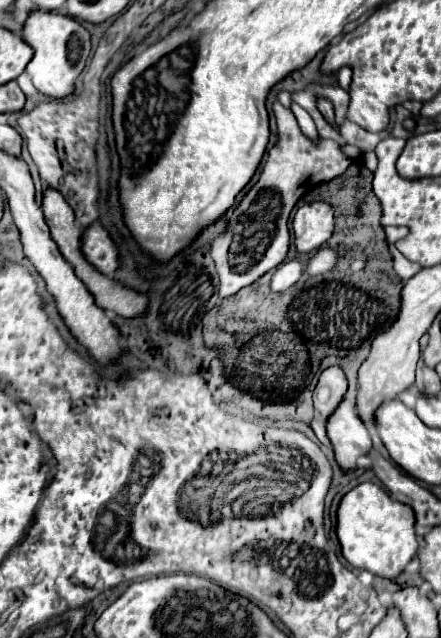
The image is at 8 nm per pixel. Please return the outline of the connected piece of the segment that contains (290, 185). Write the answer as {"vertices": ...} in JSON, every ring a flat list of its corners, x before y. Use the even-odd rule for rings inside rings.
{"vertices":[[280,102,274,104,274,114,278,124,278,142,274,148,270,148,260,180,250,188,250,192,232,212,226,234,216,238,212,244,212,258,220,276,220,298,234,296,240,288,250,286,286,258,290,244,288,218,296,202,310,186,342,176,352,164,352,160,340,152,340,146,336,142,310,142,300,132,292,110,284,108]]}

